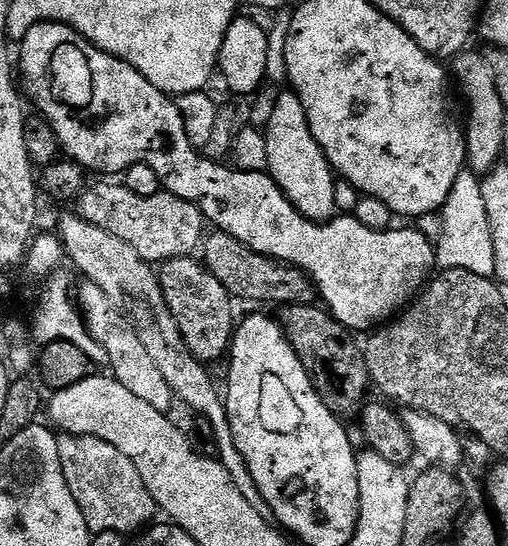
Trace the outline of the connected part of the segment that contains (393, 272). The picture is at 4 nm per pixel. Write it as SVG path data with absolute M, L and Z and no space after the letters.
M38 23L21 40L17 67L23 70L21 87L26 98L35 102L40 116L49 121L57 133L60 148L88 172L104 171L104 176L126 173L135 163L147 163L155 168L163 185L172 183L174 195L199 204L199 212L212 228L224 231L249 249L279 263L298 267L310 276L316 292L331 316L350 331L372 330L398 314L423 288L436 266L435 247L416 229L378 231L366 228L357 218L343 213L325 223L309 221L283 196L283 191L270 174L245 172L234 166L218 167L197 153L185 133L179 104L170 95L159 92L151 79L141 77L137 69L116 55L93 46L64 23Z

